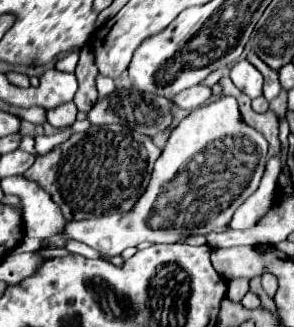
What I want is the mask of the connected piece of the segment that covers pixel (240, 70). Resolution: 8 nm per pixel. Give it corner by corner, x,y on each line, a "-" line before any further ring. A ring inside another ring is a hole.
245,58
239,60
233,68
231,68
231,74
229,78
233,80
233,84
245,92
249,98
257,98
261,96
261,88
263,88
263,78
261,78
261,72
249,64

